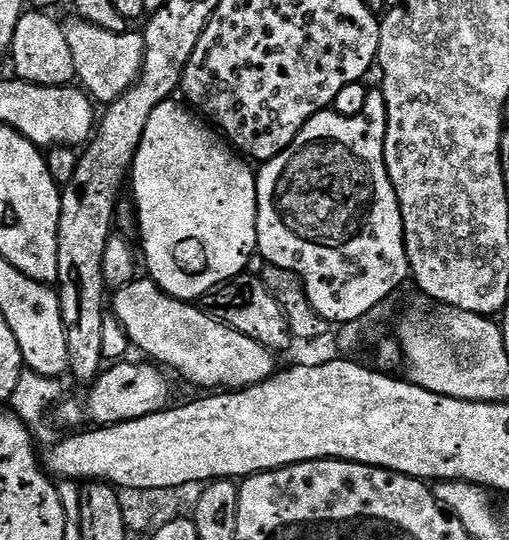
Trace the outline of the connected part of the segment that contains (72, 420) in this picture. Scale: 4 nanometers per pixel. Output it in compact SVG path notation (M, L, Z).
M114 362L99 372L98 379L89 385L90 393L87 394L83 404L69 398L59 400L54 406L52 420L54 419L62 428L70 428L66 430L81 429L85 425L82 423L85 422L86 416L91 420L89 422L91 425L109 426L129 420L139 420L153 412L161 412L171 403L170 384L166 381L167 373L161 367L150 362L126 363Z

